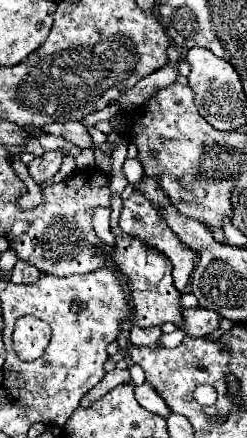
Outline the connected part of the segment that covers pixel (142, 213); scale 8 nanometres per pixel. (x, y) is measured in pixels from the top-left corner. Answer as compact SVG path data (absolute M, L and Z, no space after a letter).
M133 192L133 194L125 200L125 204L123 204L121 218L119 218L119 226L121 226L121 230L123 230L125 234L131 234L131 236L137 236L137 238L145 240L149 246L157 248L159 252L163 252L163 254L173 262L175 288L177 288L179 292L183 292L185 286L187 286L187 280L189 280L189 276L191 276L191 272L193 272L195 252L193 252L191 248L187 248L187 246L171 232L171 228L167 226L167 222L161 220L157 208L155 208L149 200L145 200L139 192Z

